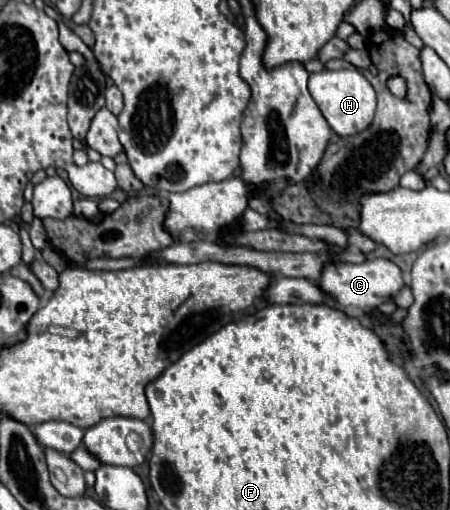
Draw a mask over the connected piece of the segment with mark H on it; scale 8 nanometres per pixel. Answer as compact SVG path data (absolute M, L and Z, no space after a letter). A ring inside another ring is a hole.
M321 70L309 76L309 92L329 126L339 136L353 136L365 130L375 114L375 90L359 70Z

